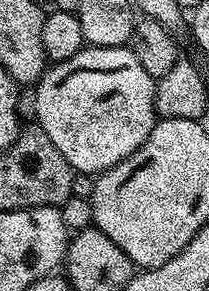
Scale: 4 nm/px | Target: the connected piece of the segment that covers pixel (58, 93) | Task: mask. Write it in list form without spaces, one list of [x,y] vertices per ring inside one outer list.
[[[86,47],[71,59],[50,64],[41,74],[35,86],[37,98],[33,109],[37,112],[36,124],[51,139],[55,151],[67,159],[67,163],[78,173],[100,175],[115,167],[127,155],[131,155],[145,142],[158,120],[157,110],[153,108],[155,79],[143,71],[139,59],[128,47]]]

